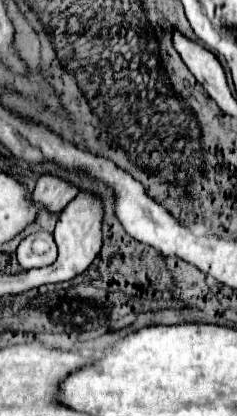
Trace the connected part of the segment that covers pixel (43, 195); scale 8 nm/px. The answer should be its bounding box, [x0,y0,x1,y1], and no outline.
[32,173,80,213]

